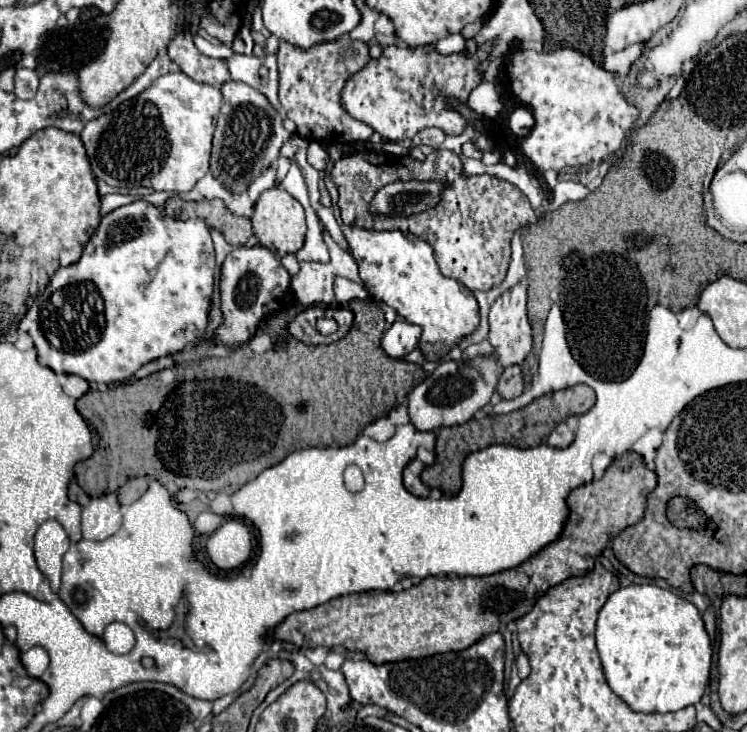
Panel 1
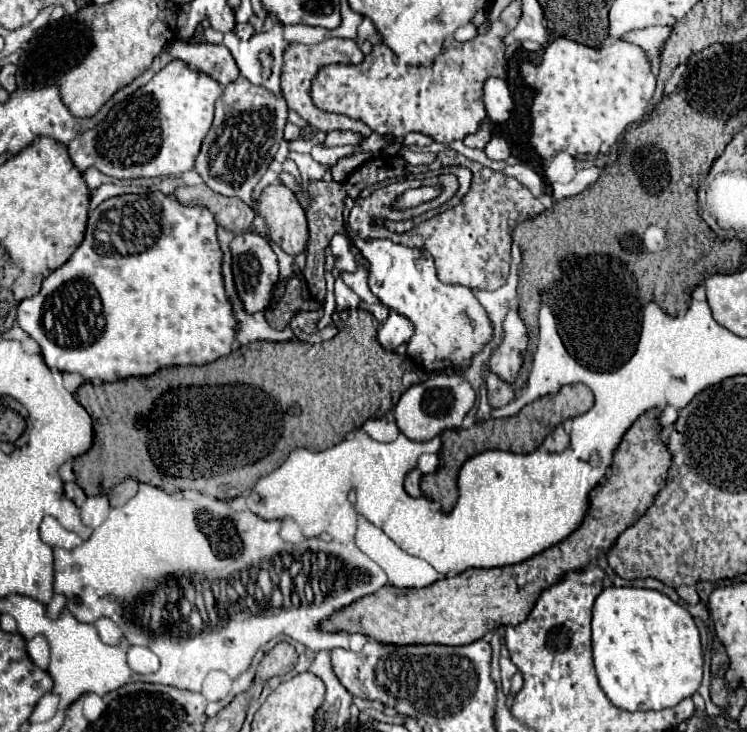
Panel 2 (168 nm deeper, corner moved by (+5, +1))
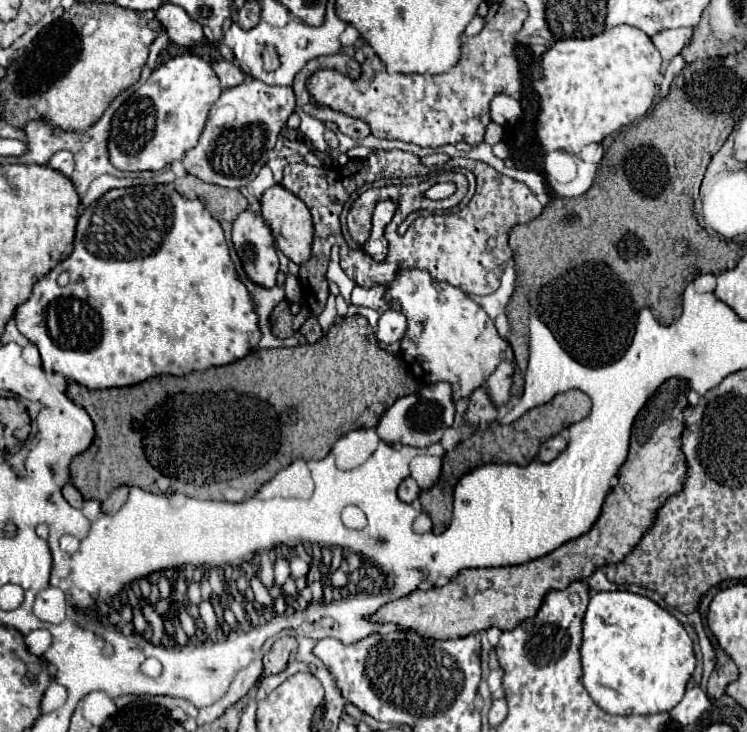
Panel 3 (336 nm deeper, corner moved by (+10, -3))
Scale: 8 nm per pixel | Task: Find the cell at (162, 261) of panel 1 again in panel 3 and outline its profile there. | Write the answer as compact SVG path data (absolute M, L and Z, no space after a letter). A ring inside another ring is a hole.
M137 185L137 187L125 187L125 189L111 189L103 197L99 197L95 203L91 203L79 217L73 253L35 283L29 301L17 309L15 321L17 321L19 331L33 345L37 345L45 371L53 369L57 373L63 373L65 377L69 377L89 389L127 387L127 385L143 383L149 377L163 375L163 373L179 377L179 375L187 375L193 371L205 371L209 367L229 365L233 361L243 359L249 351L253 351L261 339L259 315L255 313L253 295L245 287L245 283L241 283L237 277L235 265L229 257L229 247L225 241L221 223L205 209L201 199L187 199L187 197L179 195L173 189L173 185ZM61 271L69 273L69 283L65 287L61 287L57 283L57 277Z

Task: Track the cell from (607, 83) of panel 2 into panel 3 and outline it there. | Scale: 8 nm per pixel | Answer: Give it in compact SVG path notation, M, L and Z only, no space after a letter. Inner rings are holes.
M617 25L605 29L601 35L589 39L561 39L543 55L543 79L535 81L535 91L541 97L539 111L539 141L545 151L561 149L567 153L579 153L589 143L601 143L607 135L615 133L619 127L629 125L643 117L653 105L656 84L660 85L662 58L653 45L651 37L631 25Z

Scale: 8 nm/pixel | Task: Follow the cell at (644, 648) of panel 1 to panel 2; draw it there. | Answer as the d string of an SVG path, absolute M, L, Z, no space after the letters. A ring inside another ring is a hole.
M608 587L596 601L592 611L592 651L594 667L606 697L626 711L662 711L692 697L702 681L702 645L692 615L668 595L640 587Z

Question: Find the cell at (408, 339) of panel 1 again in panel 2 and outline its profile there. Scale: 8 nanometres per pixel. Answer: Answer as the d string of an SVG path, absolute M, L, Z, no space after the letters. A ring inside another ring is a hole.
M390 311L390 317L378 329L378 341L386 351L396 351L402 343L410 341L412 333L414 325L396 311Z

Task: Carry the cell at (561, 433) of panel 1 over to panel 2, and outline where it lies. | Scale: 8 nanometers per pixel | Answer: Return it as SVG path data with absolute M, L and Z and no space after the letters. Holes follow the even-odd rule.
M558 425L546 439L544 439L544 449L546 451L550 451L550 453L560 453L560 451L564 451L566 447L568 447L568 443L570 443L570 435L562 429L562 425Z

